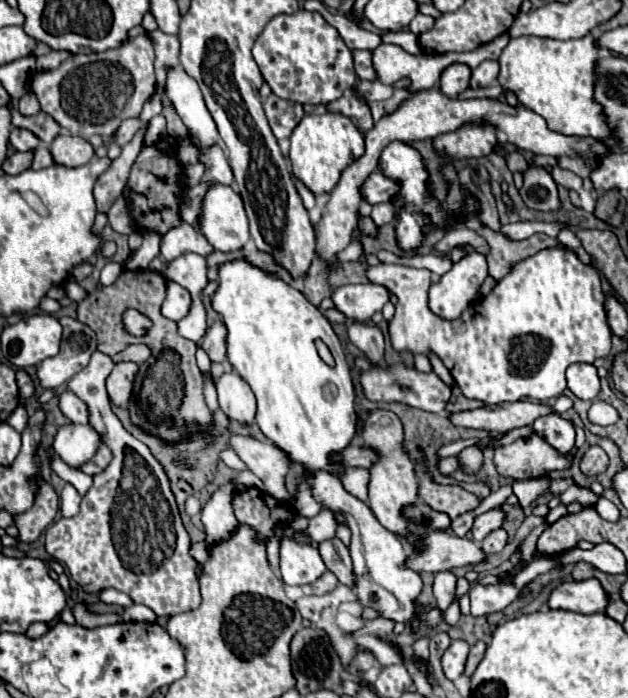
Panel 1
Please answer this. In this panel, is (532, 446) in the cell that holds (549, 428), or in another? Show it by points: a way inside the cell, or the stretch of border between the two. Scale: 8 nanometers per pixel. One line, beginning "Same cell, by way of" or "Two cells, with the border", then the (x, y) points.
Two cells, with the border (537, 435), (544, 437), (546, 442), (551, 444), (560, 454), (564, 456), (572, 455)

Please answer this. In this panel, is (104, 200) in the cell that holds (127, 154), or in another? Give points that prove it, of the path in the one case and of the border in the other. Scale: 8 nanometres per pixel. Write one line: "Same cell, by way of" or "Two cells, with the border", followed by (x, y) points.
Same cell, by way of (104, 195)

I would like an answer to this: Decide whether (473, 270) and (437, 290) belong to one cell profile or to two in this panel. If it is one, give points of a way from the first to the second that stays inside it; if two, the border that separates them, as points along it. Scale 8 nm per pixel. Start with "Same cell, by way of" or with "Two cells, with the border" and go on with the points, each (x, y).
Same cell, by way of (453, 277)

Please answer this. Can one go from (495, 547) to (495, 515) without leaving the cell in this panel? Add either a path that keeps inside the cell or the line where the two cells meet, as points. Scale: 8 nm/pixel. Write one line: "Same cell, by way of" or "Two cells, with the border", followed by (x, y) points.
Two cells, with the border (480, 544), (490, 532), (505, 526)

